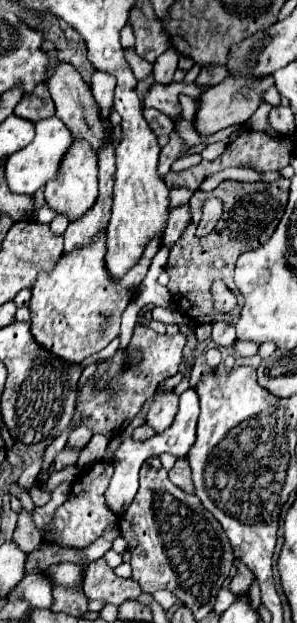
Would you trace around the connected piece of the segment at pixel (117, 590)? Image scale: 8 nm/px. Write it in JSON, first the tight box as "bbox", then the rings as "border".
{"bbox":[84,560,140,606],"border":[[[94,560],[86,568],[84,594],[90,600],[102,600],[106,604],[120,606],[126,600],[136,600],[140,596],[140,586],[132,580],[122,580],[108,568],[106,560]]]}

